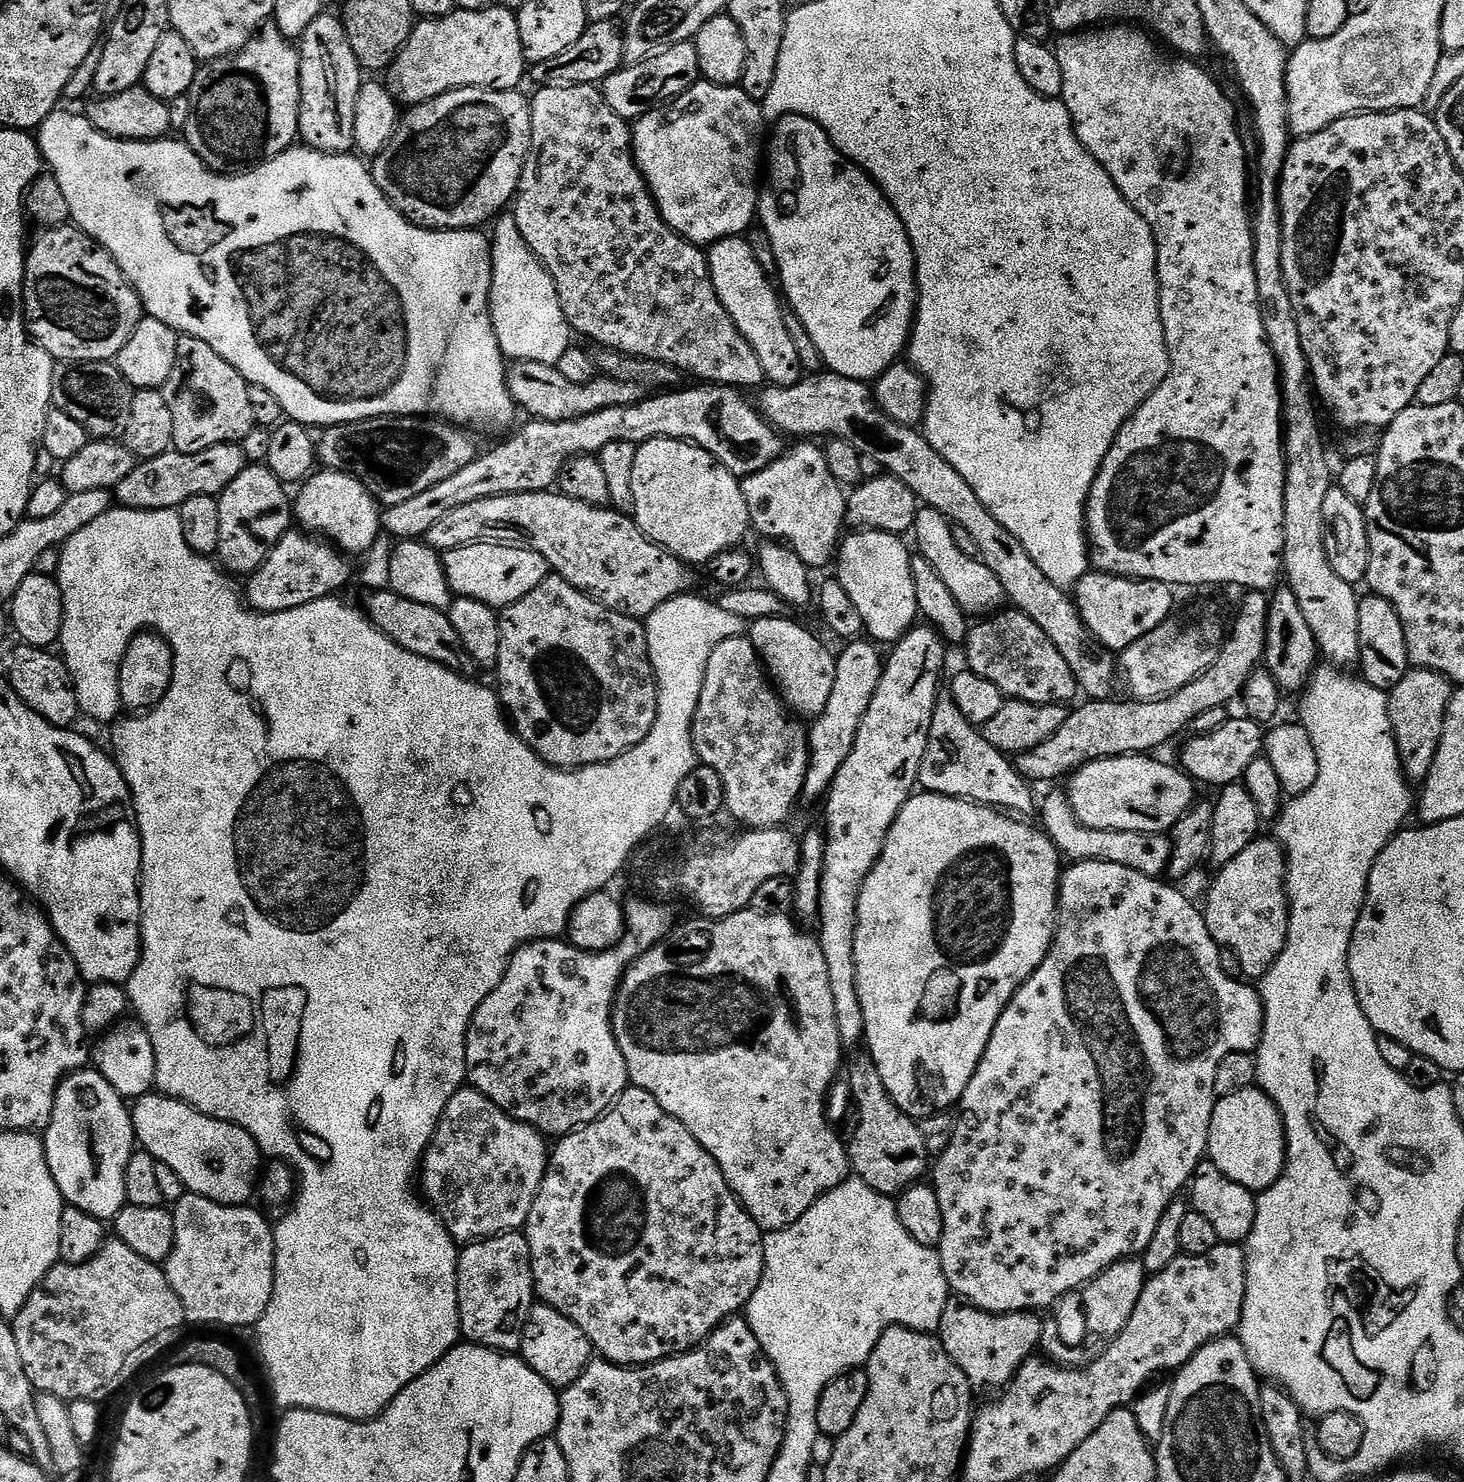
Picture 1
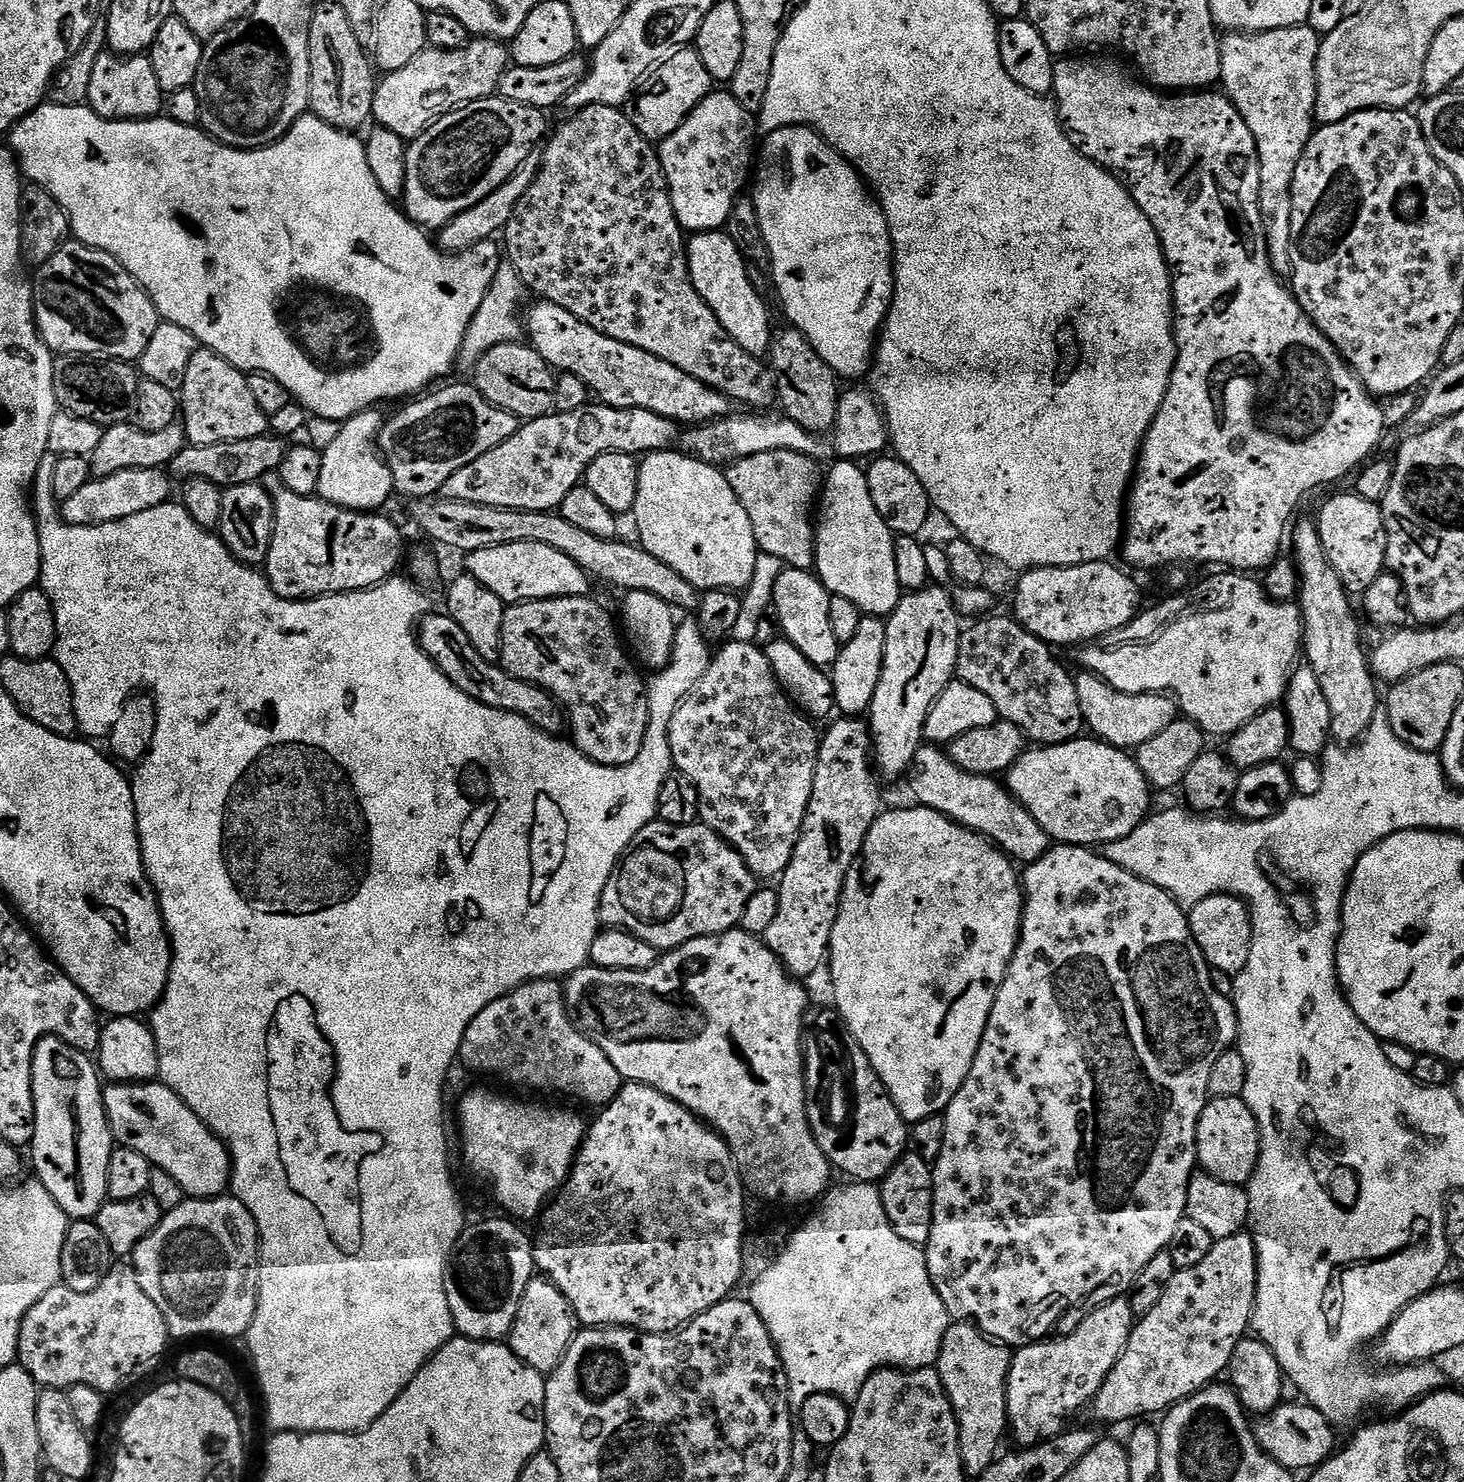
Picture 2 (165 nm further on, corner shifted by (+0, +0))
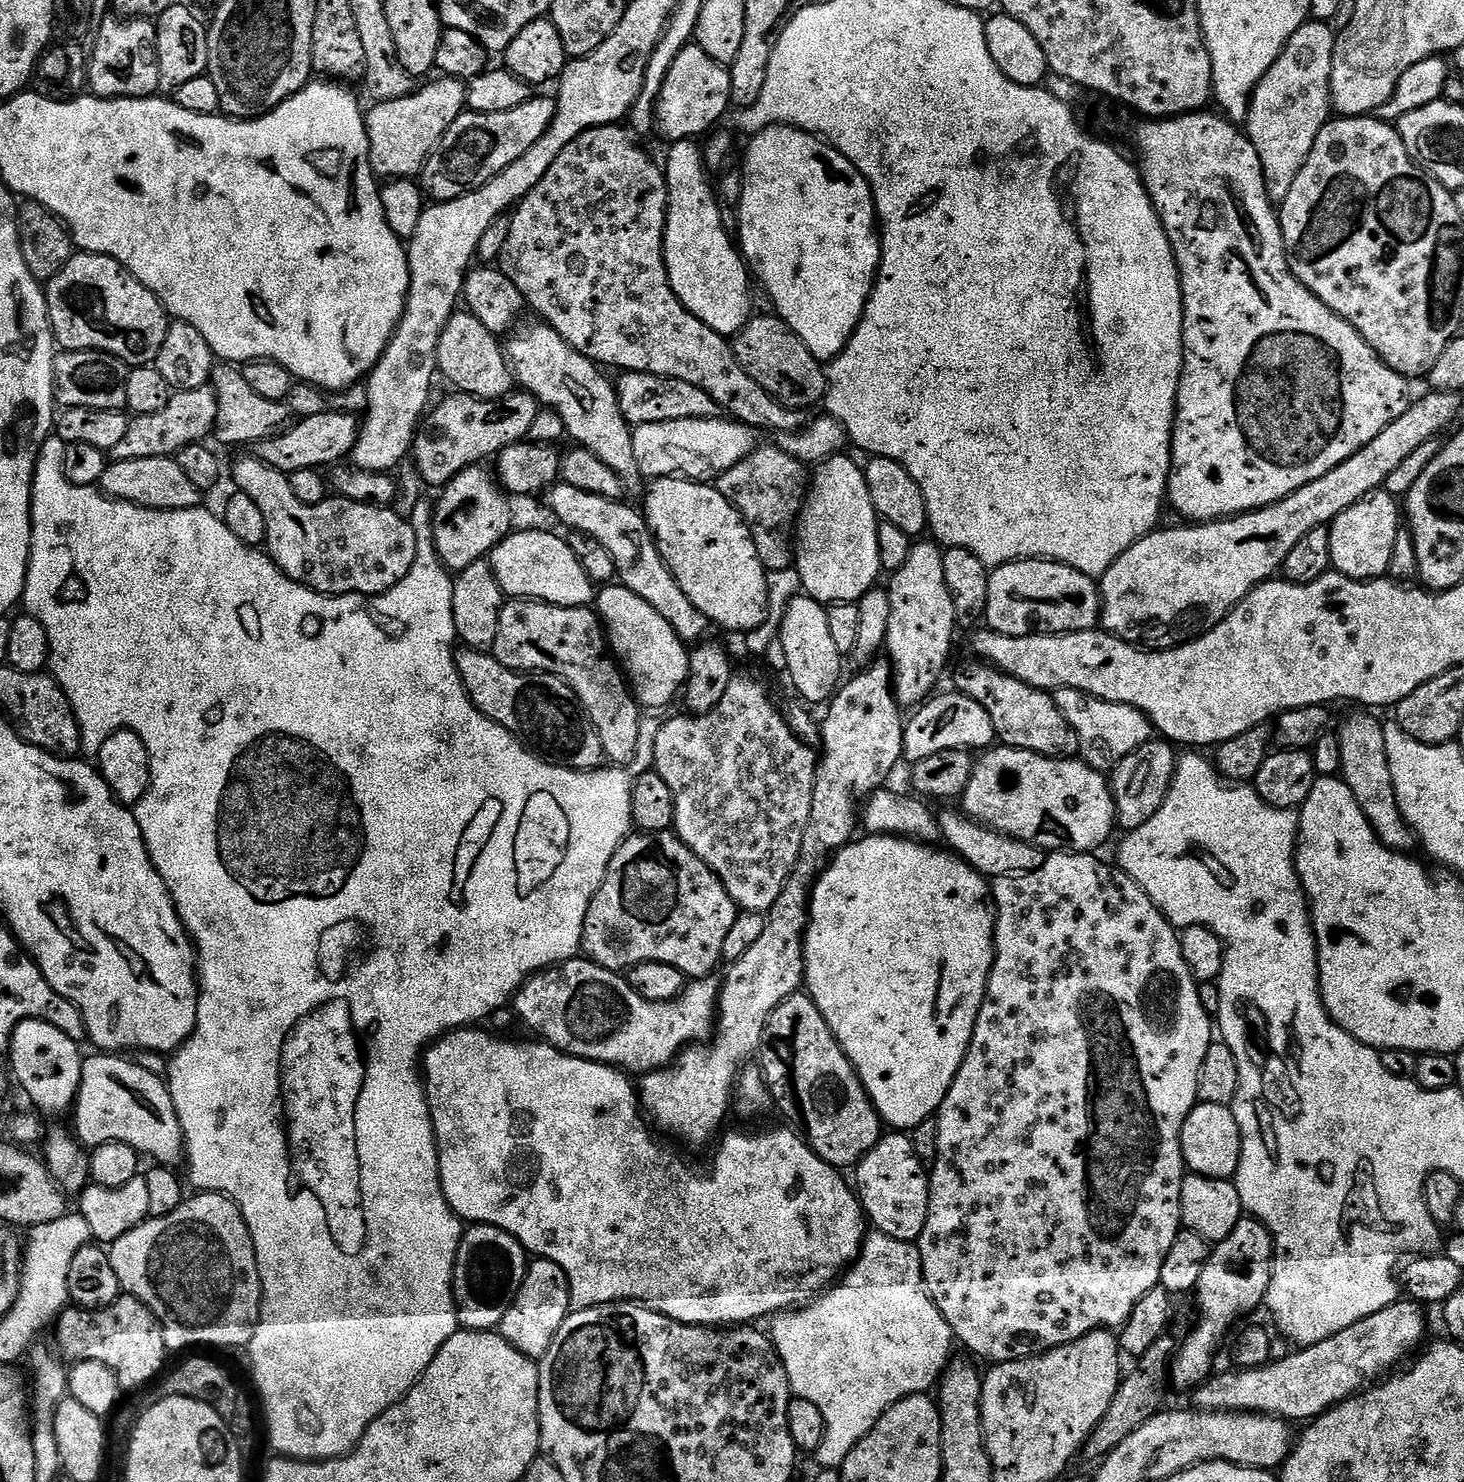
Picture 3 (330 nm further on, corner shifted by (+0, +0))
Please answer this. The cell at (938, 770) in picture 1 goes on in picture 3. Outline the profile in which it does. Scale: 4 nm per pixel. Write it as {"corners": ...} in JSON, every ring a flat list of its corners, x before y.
{"corners":[[941,811,939,813,940,835,943,843,960,859,966,861,975,872,981,872,986,878,1018,876,1038,870,1038,866,1042,866,1045,853,1035,844,1027,844,1021,840,1004,836,1001,832,985,828,984,825,969,820,959,811,956,812,943,813]]}

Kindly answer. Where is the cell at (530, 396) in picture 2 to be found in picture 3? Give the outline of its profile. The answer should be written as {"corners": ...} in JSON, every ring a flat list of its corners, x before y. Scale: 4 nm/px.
{"corners":[[457,310,446,322,446,330,442,330,442,338,438,342,438,354,436,362,438,372,441,377,445,376,453,384,457,393,466,396,477,396,479,400,501,400,502,397,509,395,513,391,514,381,512,370,508,366,508,358,505,349,498,341,497,333,486,330,478,318,474,318,472,313,467,310]]}

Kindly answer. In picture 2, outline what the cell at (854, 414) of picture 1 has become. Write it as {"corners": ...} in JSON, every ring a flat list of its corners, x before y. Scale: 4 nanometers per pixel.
{"corners":[[537,299,535,303,536,305,528,312,528,320,526,312,527,343,548,363,549,368,557,373,569,372,582,378,582,382,586,382,589,393,599,403,608,404,612,408,650,410,654,414,675,420,680,426,710,424,733,415,734,402,729,396,698,382,698,378,690,378,690,374,686,374,686,370,678,370,678,366,670,366,670,362,658,358,646,350,638,350,638,346,618,342,614,338,594,330,594,326,574,318,574,314,570,314,570,310,562,310,562,306,554,306,554,302]]}

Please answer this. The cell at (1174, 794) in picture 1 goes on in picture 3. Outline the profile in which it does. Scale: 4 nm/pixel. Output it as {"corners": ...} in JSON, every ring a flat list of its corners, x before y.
{"corners":[[993,746,975,761,972,777,962,797,963,815,985,828,992,828,1015,840,1035,844,1041,850,1092,854,1112,836,1117,827,1115,800,1109,777,1101,769,1092,768,1079,758,1039,756,1026,750]]}

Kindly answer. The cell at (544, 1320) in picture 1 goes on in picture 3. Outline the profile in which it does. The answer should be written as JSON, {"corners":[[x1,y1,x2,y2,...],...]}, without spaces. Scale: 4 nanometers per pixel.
{"corners":[[536,1258,529,1263,522,1286,510,1310,506,1310,506,1318,502,1318,498,1331,500,1337,510,1342,510,1346,514,1346,514,1350,538,1362,544,1357,546,1350,550,1350,550,1342,554,1342,554,1334,558,1334,562,1322,566,1322,571,1311,573,1307,568,1279,562,1266]]}

